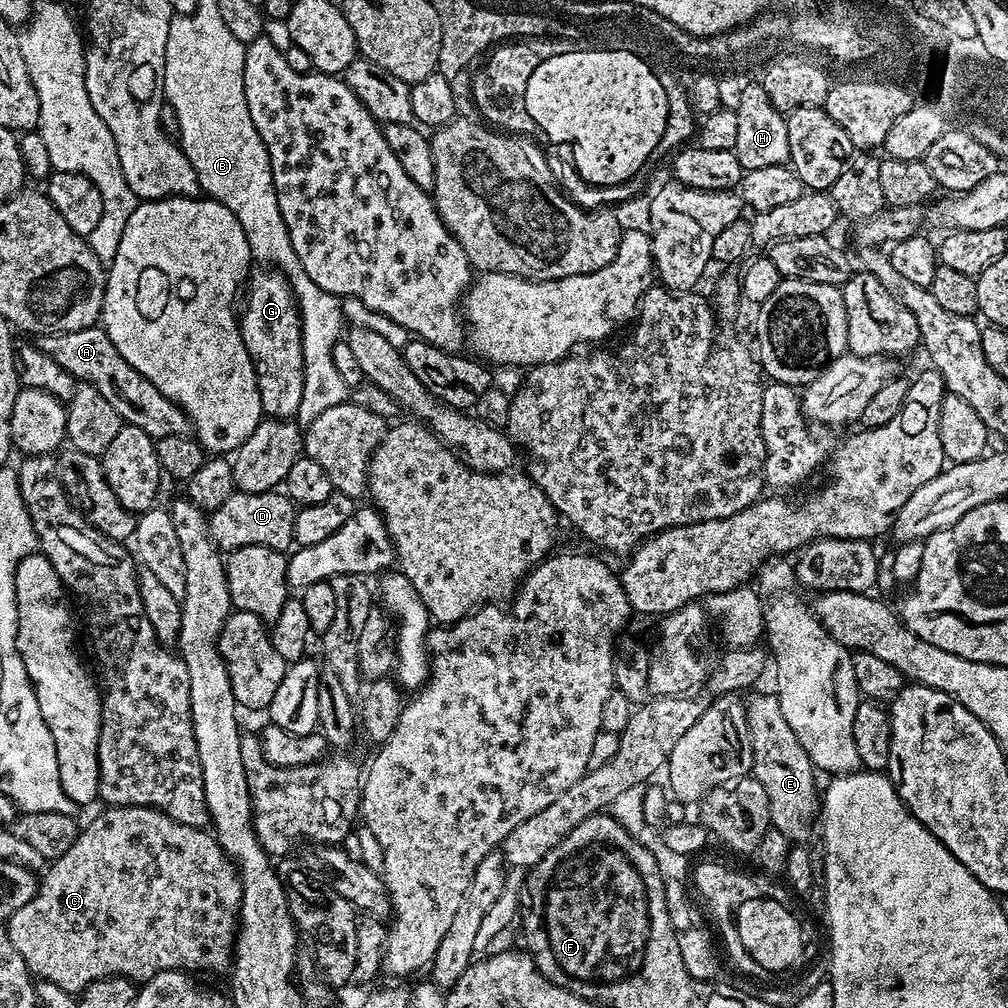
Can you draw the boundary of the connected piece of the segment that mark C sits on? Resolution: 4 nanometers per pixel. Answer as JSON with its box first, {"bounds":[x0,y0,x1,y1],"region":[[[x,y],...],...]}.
{"bounds":[6,806,242,994],"region":[[[108,806],[103,810],[105,812],[98,813],[85,828],[83,825],[77,831],[74,846],[70,846],[70,850],[66,850],[66,854],[62,854],[62,858],[51,861],[47,865],[46,871],[39,877],[36,896],[30,898],[30,902],[26,902],[26,906],[14,910],[14,914],[6,921],[10,942],[14,942],[14,950],[18,950],[18,954],[22,956],[22,962],[26,962],[28,971],[36,980],[54,982],[54,986],[62,986],[62,990],[73,994],[83,992],[86,986],[90,986],[90,982],[107,976],[124,976],[133,982],[145,982],[164,971],[178,971],[187,974],[220,972],[223,968],[225,971],[232,963],[240,903],[242,902],[242,886],[236,865],[220,849],[220,843],[217,842],[215,835],[204,828],[186,826],[182,822],[170,818],[158,808]]]}

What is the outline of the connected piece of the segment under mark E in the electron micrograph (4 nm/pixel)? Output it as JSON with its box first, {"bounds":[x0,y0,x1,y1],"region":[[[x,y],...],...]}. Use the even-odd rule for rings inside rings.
{"bounds":[747,695,822,842],"region":[[[775,695],[756,696],[747,701],[748,737],[752,747],[751,775],[766,790],[770,806],[770,824],[777,828],[790,842],[804,842],[812,832],[812,823],[817,823],[822,808],[822,796],[816,792],[817,769],[812,767],[802,742],[794,738],[790,722],[782,714],[782,706]]]}

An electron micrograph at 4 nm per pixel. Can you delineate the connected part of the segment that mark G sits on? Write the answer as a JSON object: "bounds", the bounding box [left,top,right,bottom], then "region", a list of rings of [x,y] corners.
{"bounds":[238,266,304,420],"region":[[[260,266],[249,275],[242,292],[242,304],[243,300],[244,312],[242,308],[238,323],[242,342],[256,371],[264,416],[273,420],[292,420],[298,414],[298,406],[302,403],[304,381],[302,330],[296,296],[282,273],[271,266]]]}

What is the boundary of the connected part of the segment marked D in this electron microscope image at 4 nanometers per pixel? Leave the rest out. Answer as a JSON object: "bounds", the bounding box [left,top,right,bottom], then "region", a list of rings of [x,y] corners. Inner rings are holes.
{"bounds":[207,490,297,553],"region":[[[280,490],[262,494],[233,491],[232,496],[226,498],[226,502],[222,502],[222,506],[218,506],[218,510],[214,510],[207,517],[208,534],[212,538],[212,543],[225,553],[255,544],[265,544],[274,550],[287,553],[294,544],[296,510],[297,505]]]}

